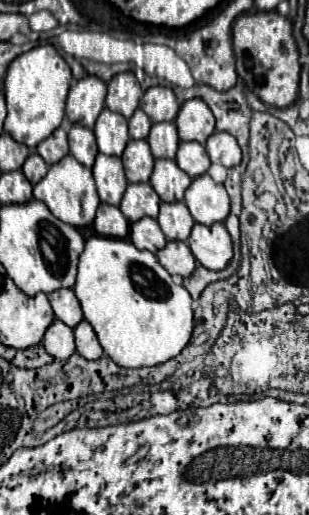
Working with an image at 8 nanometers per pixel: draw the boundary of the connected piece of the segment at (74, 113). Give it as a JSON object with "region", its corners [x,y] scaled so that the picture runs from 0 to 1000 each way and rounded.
{"region":[[[275,144],[223,171],[217,186],[217,229],[236,241],[301,249],[320,217],[340,210],[346,163],[294,144]]]}

